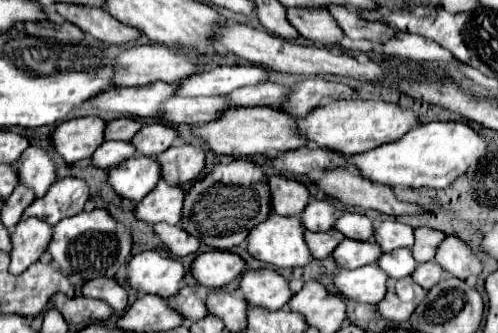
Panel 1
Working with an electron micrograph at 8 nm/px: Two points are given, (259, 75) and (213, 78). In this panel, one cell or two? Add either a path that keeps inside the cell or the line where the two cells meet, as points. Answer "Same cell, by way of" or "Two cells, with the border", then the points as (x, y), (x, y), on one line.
Same cell, by way of (216, 75)

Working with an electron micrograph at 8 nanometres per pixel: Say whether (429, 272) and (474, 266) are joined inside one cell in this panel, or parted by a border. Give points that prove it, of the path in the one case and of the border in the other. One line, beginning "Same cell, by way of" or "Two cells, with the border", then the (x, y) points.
Two cells, with the border (433, 260), (438, 265), (440, 265), (440, 267), (444, 269), (444, 271), (447, 274)

